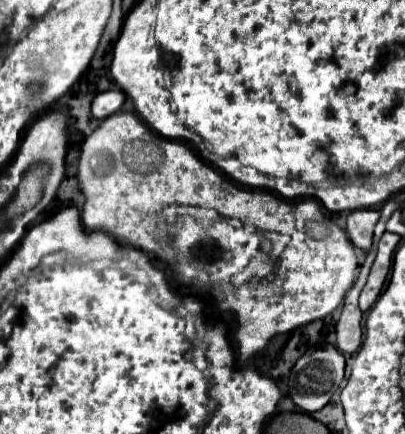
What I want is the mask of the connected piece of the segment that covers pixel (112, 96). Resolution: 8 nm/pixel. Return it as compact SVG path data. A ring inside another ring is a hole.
M103 91L97 93L91 103L91 113L95 119L107 119L109 115L117 113L125 101L125 95L121 91Z

